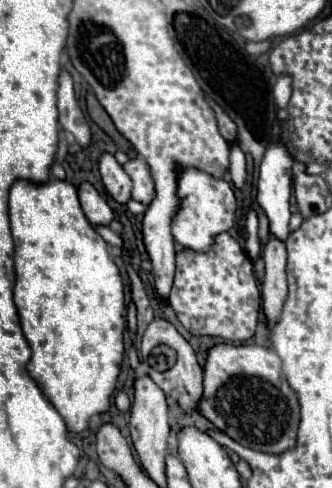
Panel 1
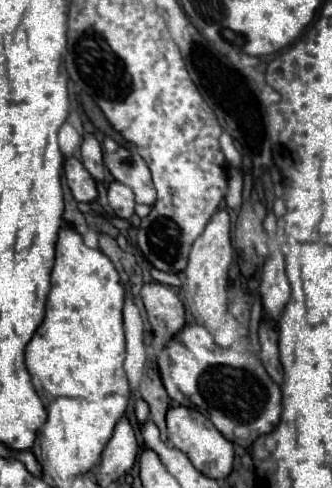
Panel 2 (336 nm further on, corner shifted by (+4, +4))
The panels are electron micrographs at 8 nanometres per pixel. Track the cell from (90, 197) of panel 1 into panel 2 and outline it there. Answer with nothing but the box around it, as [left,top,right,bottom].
[65,157,97,203]

